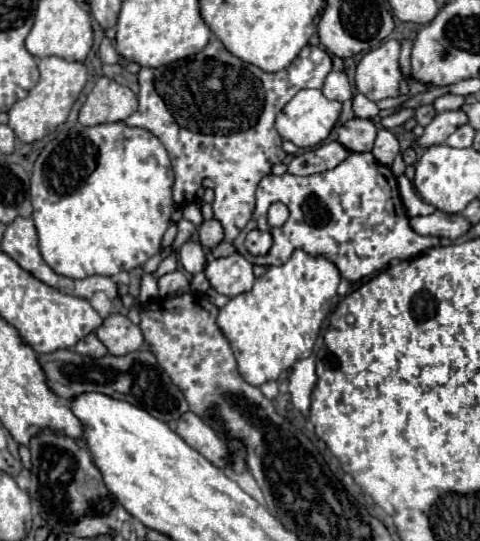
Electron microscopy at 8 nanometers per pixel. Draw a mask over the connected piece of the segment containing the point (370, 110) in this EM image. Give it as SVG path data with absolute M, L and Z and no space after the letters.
M357 94L353 98L353 110L355 110L355 116L359 118L375 118L379 114L379 108L373 100L365 98L363 94Z

